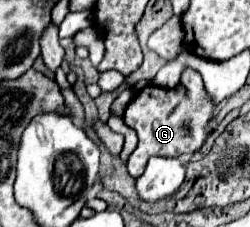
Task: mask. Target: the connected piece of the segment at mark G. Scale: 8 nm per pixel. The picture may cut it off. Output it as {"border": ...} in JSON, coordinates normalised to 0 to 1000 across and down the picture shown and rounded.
{"border":[[[724,352],[724,370],[748,388],[748,405],[724,405],[700,388],[668,396],[668,388],[596,370],[572,396],[556,396],[548,423],[508,458],[492,529],[556,590],[548,661],[508,705],[508,740],[532,784],[572,767],[580,722],[604,687],[708,696],[724,678],[772,678],[812,643],[836,590],[820,555],[844,529],[852,458],[820,414],[812,370],[780,370],[780,352]]]}

